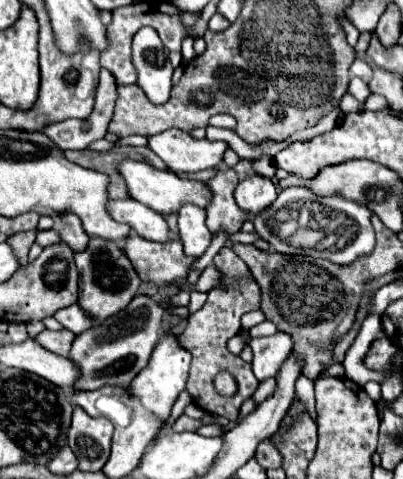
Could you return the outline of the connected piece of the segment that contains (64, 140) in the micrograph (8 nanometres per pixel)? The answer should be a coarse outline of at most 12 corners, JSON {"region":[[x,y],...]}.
{"region":[[99,73],[95,104],[85,120],[65,120],[41,132],[57,148],[87,148],[107,134],[117,80]]}

